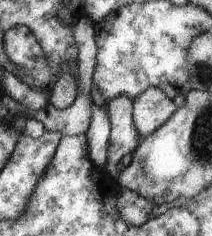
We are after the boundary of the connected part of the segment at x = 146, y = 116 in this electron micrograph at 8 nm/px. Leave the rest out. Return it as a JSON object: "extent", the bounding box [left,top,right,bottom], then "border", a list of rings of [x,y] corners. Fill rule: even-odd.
{"extent":[133,88,177,135],"border":[[[151,88],[133,100],[134,122],[139,135],[154,134],[177,110],[173,100],[160,88]]]}

